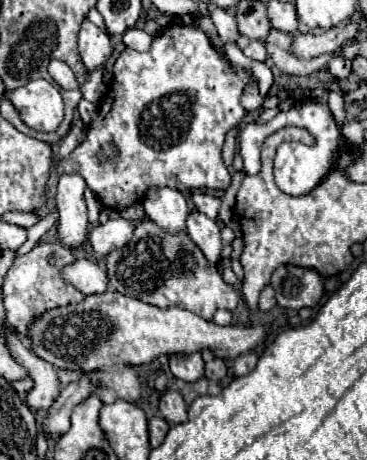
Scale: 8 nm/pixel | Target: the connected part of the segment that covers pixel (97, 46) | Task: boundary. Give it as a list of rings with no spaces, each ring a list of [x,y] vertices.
[[[85,19],[79,31],[79,55],[89,73],[103,67],[107,57],[111,55],[111,41],[101,29],[97,29],[91,21]]]

